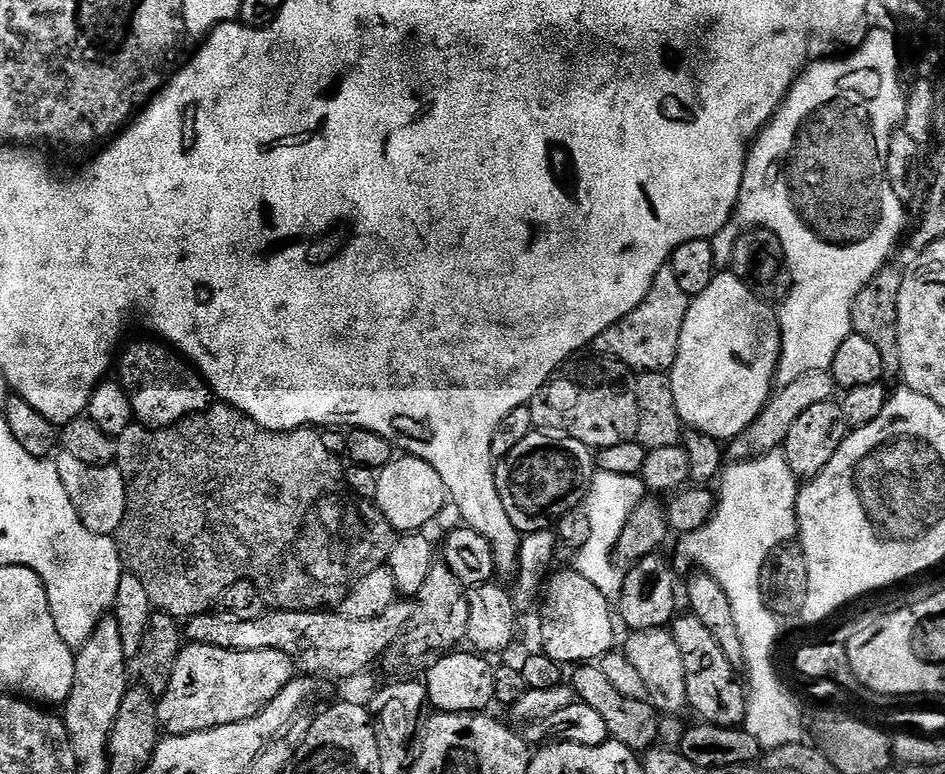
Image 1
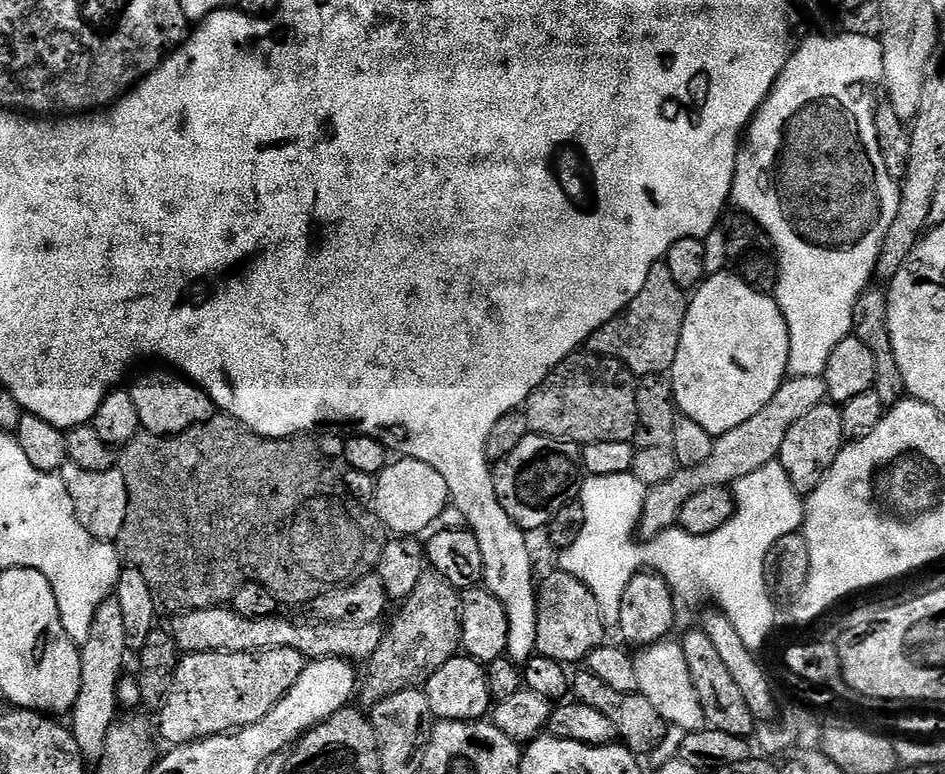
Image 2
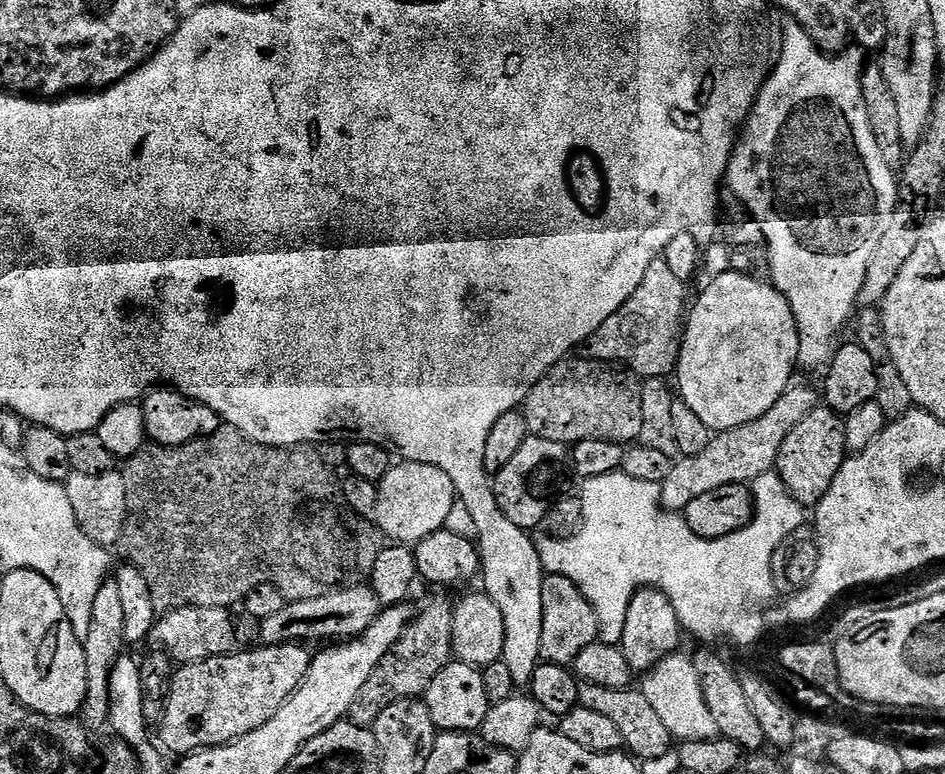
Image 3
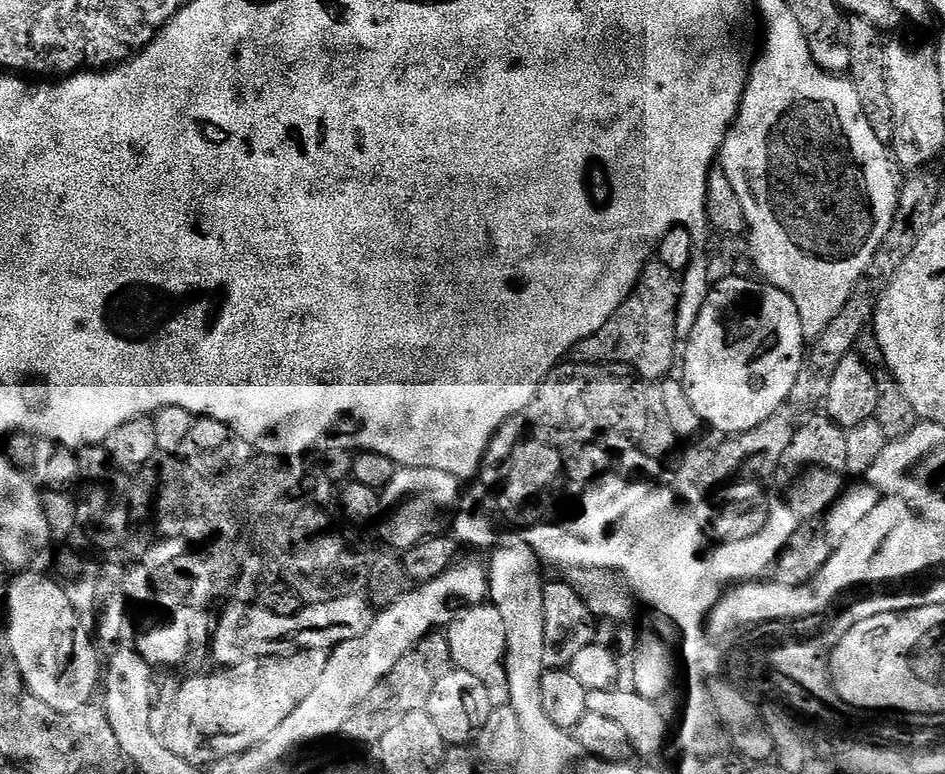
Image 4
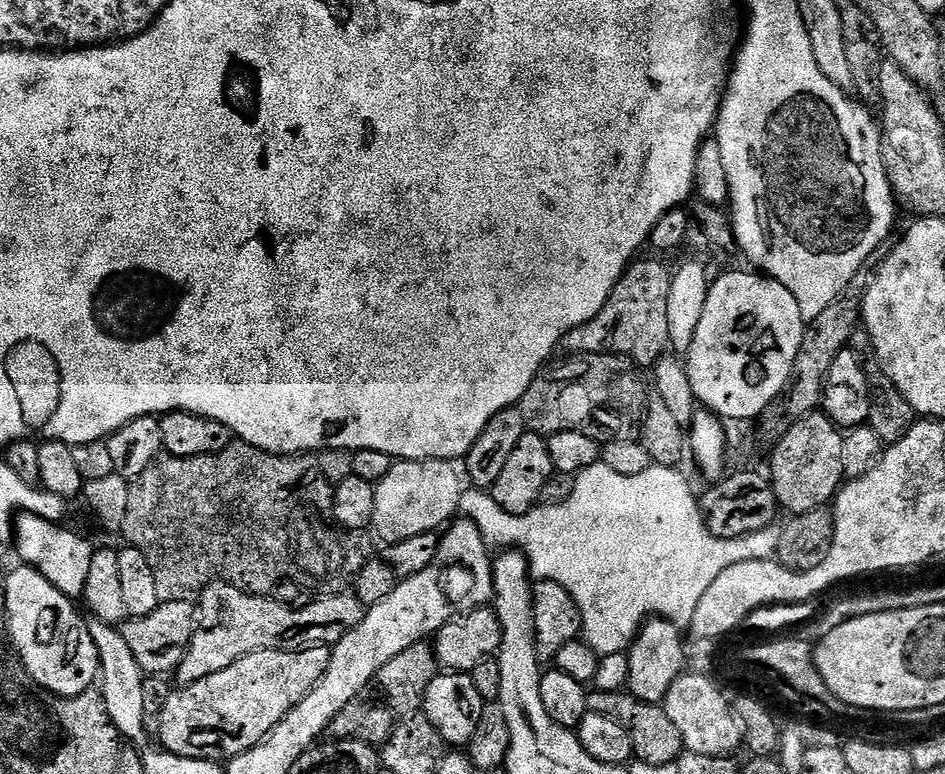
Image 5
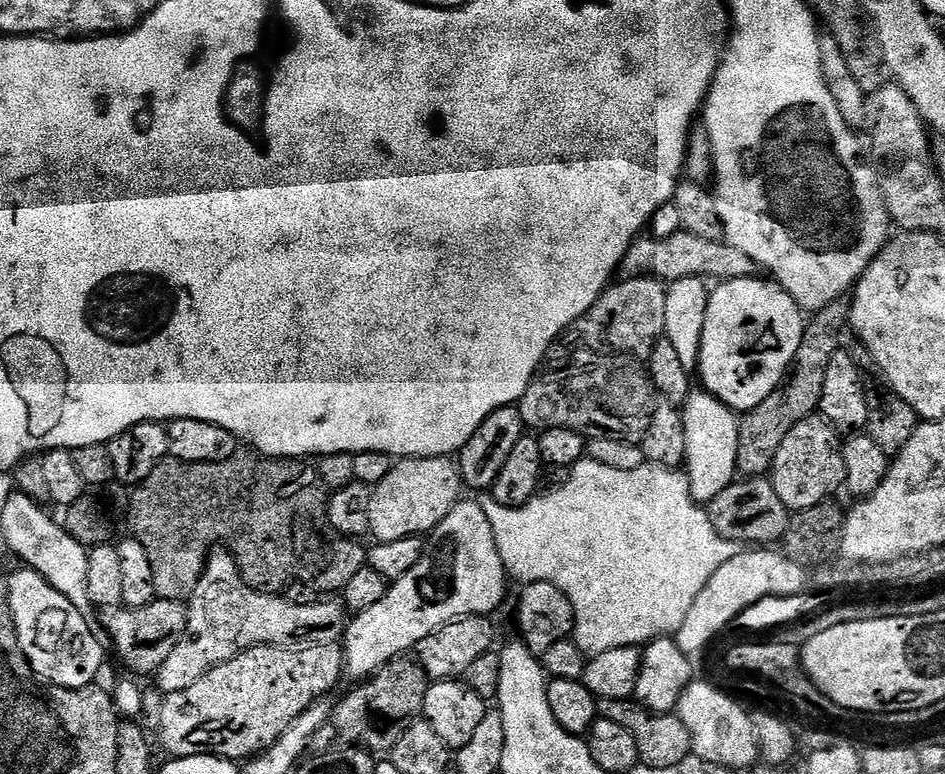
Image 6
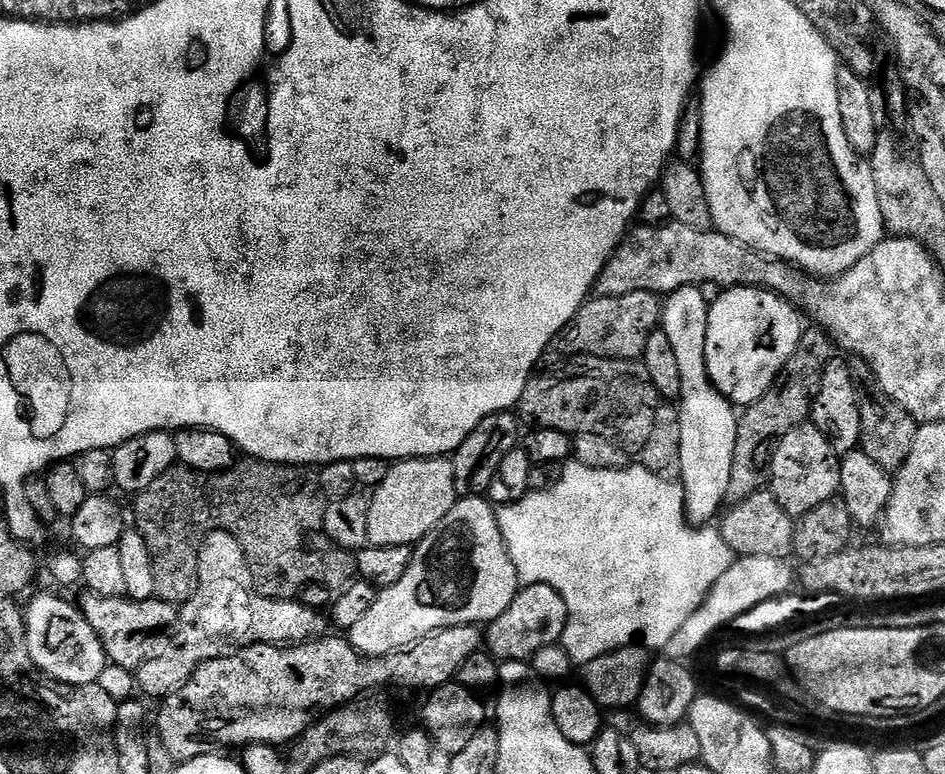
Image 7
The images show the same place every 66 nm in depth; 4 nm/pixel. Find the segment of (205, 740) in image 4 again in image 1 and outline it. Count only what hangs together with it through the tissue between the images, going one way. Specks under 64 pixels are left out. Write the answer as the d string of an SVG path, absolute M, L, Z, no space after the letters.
M185 643L178 654L170 686L162 693L157 703L159 731L169 736L185 736L218 726L230 726L234 722L246 722L254 718L254 714L258 714L274 698L278 698L278 690L282 690L282 686L289 684L296 675L294 661L278 650L235 652L218 646Z

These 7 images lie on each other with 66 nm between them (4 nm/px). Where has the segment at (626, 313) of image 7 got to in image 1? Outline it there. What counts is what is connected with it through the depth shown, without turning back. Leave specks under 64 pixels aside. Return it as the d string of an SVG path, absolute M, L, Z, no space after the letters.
M670 266L658 270L654 282L650 286L650 294L642 298L642 302L626 318L614 322L610 330L606 330L597 338L594 348L604 358L622 362L632 369L633 373L668 372L678 358L678 342L682 342L682 322L686 322L686 310L690 298L686 290L674 275Z

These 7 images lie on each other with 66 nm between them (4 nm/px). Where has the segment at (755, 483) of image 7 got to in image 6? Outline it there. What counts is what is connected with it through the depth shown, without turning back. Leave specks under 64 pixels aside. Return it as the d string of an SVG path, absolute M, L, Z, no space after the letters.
M841 298L819 309L815 314L817 316L813 320L811 317L805 323L802 342L798 345L798 354L794 354L794 362L784 383L774 390L774 394L770 394L770 398L766 398L766 402L754 406L739 417L736 471L741 477L767 477L772 471L772 463L778 454L778 446L782 446L782 438L786 438L786 434L790 434L790 430L794 426L798 426L798 422L802 422L802 418L813 415L820 407L822 386L826 383L826 370L830 367L830 358L834 358L834 354L841 351L842 348L840 331L849 323L850 304L847 299Z

